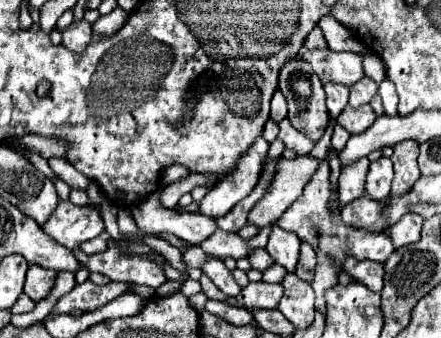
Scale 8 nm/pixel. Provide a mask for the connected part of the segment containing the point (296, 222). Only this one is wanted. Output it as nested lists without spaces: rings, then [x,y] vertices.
[[[323,161],[313,175],[313,179],[305,185],[303,195],[281,215],[277,225],[281,225],[285,231],[295,233],[299,239],[307,241],[313,245],[317,253],[317,271],[315,279],[311,281],[311,287],[315,291],[315,307],[325,313],[325,299],[323,291],[337,285],[337,273],[343,269],[343,261],[347,255],[353,255],[357,259],[369,259],[369,261],[379,261],[385,263],[387,257],[395,251],[391,239],[387,233],[369,233],[365,229],[355,229],[345,225],[339,215],[335,219],[329,217],[329,201],[331,201],[331,189],[329,189],[329,165]]]

